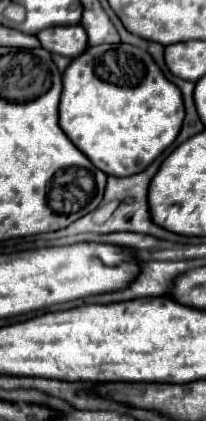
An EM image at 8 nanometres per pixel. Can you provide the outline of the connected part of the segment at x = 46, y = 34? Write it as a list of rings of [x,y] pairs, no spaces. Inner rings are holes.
[[[81,25],[69,27],[47,27],[37,33],[37,39],[43,49],[63,57],[79,57],[87,49],[87,33]]]

